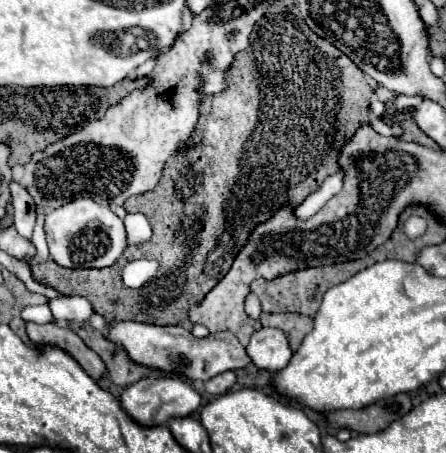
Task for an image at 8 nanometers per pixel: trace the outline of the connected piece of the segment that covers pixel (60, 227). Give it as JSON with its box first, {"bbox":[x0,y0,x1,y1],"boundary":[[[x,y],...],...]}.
{"bbox":[45,198,127,268],"boundary":[[[89,198],[73,200],[47,214],[45,234],[51,258],[65,268],[105,268],[113,266],[127,248],[127,236],[123,220],[111,212],[109,206],[101,206]]]}

